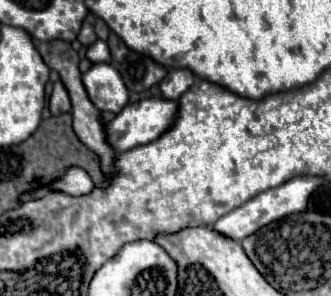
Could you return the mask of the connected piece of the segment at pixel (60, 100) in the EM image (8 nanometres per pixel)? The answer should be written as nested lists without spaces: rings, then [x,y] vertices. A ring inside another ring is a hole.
[[[62,82],[54,84],[54,92],[50,96],[50,112],[52,112],[52,116],[70,112],[70,98],[68,98],[68,92]]]

